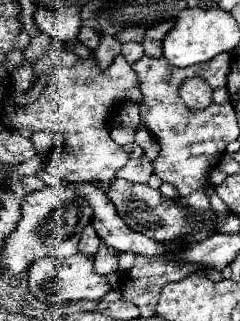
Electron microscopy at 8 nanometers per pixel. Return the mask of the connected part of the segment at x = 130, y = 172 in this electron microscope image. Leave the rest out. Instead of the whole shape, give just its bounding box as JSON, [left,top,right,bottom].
[116,156,152,184]

